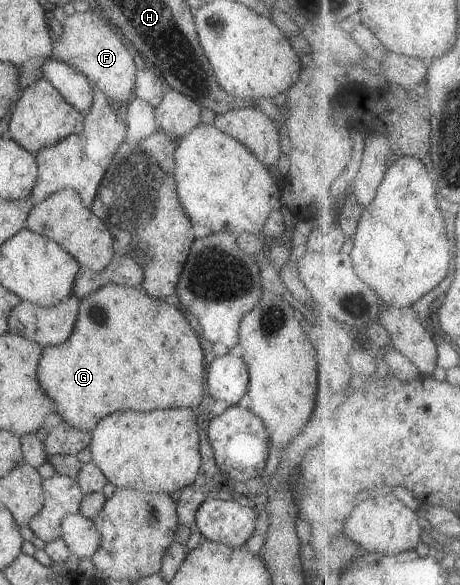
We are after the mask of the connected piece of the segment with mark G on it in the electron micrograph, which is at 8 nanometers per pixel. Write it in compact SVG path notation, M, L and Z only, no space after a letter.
M106 283L98 290L87 294L85 297L79 299L78 316L74 323L74 328L70 336L59 345L48 345L41 347L41 355L37 362L37 381L45 395L48 395L55 404L55 412L60 415L62 421L69 424L72 428L77 428L81 431L91 432L91 430L106 416L107 414L116 411L151 411L154 409L169 409L180 407L195 407L200 404L202 394L204 394L204 353L200 347L200 340L194 334L190 324L186 322L184 314L160 299L148 296L139 286L127 287L124 285L117 285L114 283Z

